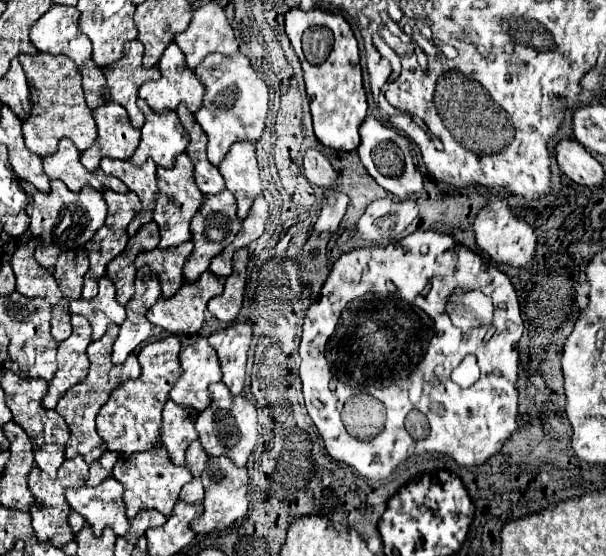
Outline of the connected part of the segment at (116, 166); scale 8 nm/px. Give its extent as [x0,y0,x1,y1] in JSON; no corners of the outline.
[100,159,158,235]

